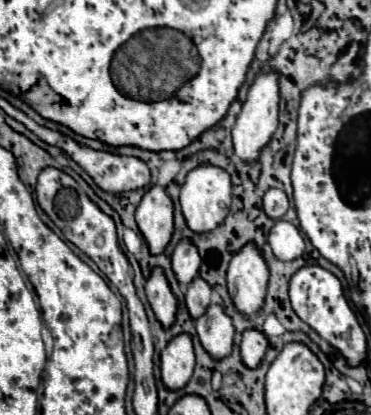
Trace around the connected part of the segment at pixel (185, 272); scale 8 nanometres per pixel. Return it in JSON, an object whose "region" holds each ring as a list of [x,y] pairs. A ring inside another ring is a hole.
{"region":[[[182,239],[172,253],[172,269],[178,281],[182,285],[190,283],[198,275],[198,267],[200,267],[200,255],[196,251],[196,245],[190,239]]]}

